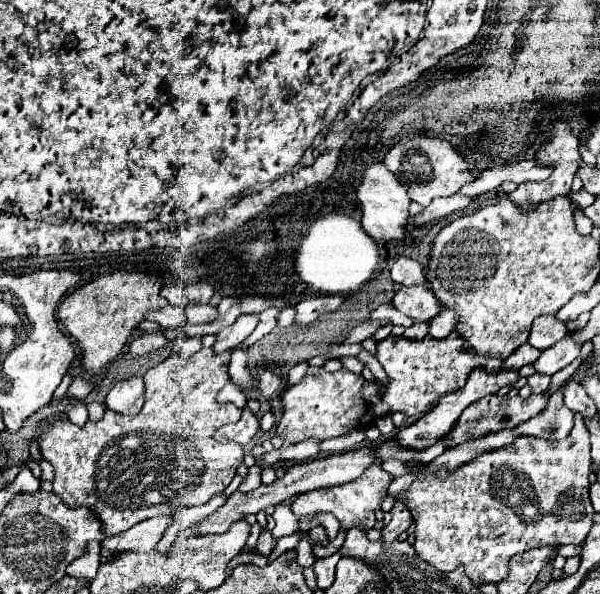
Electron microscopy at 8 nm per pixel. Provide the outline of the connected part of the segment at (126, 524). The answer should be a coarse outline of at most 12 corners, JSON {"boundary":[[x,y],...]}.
{"boundary":[[231,352],[165,358],[145,404],[37,440],[107,536],[221,494]]}

